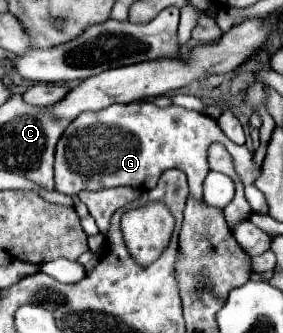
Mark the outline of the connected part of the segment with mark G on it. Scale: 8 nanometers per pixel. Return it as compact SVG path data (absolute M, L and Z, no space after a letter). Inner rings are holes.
M152 102L112 104L98 112L84 112L68 124L56 146L56 190L76 196L82 190L104 190L116 186L132 186L152 190L160 174L168 168L186 172L190 194L202 198L202 182L208 174L208 146L222 142L230 153L234 168L244 185L254 184L260 166L254 162L246 146L228 140L216 120L196 110L180 106L158 108Z

